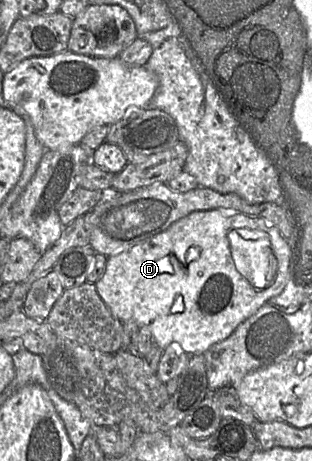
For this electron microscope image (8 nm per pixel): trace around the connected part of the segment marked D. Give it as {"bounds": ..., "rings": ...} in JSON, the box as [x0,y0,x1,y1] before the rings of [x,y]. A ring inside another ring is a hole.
{"bounds":[94,210,292,356],"rings":[[[236,210],[194,211],[163,232],[108,257],[105,273],[94,285],[116,319],[147,327],[155,345],[161,349],[177,343],[189,356],[204,355],[213,344],[228,338],[264,303],[283,291],[292,278],[288,268],[289,247],[278,229],[263,219]]]}

